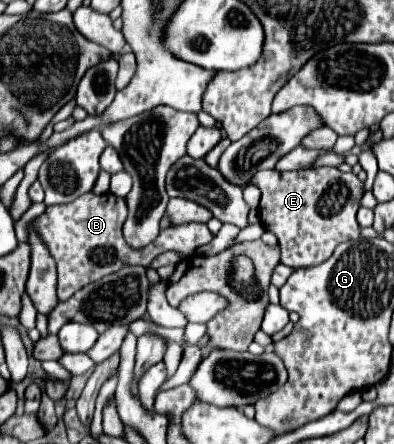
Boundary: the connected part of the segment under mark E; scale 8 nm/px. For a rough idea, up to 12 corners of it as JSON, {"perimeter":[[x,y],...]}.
{"perimeter":[[262,170],[260,220],[294,270],[360,238],[364,182]]}

